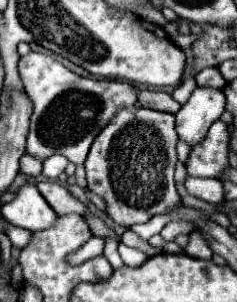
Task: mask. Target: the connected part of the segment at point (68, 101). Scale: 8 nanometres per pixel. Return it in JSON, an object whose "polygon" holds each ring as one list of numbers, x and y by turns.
{"polygon":[[28,52,18,60,20,80,28,94,34,112,30,116,30,132,26,140,26,152,44,160,52,154,62,154,74,164,82,164,92,140,108,124,108,118,120,106,134,106,140,88,120,80,96,80,82,78,56,62,52,56,40,52]]}

